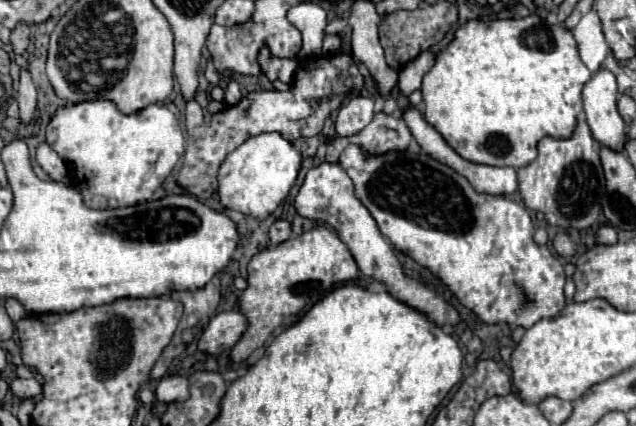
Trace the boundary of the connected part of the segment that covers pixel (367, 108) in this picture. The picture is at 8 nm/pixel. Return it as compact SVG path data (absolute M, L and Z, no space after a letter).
M368 97L350 99L338 113L336 133L340 137L350 137L362 131L374 117L374 101Z

